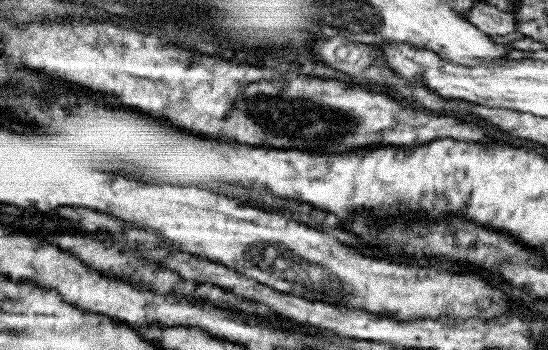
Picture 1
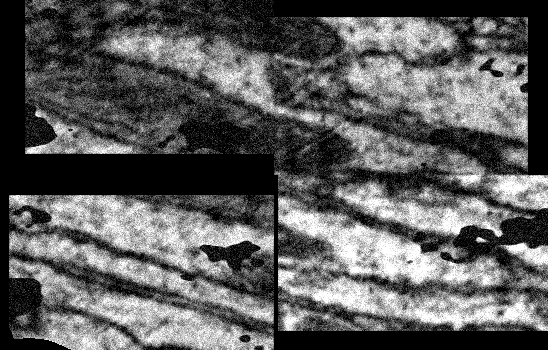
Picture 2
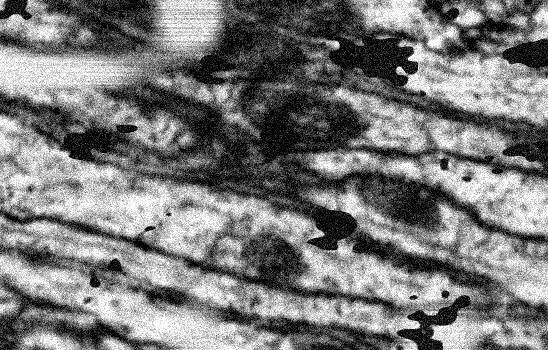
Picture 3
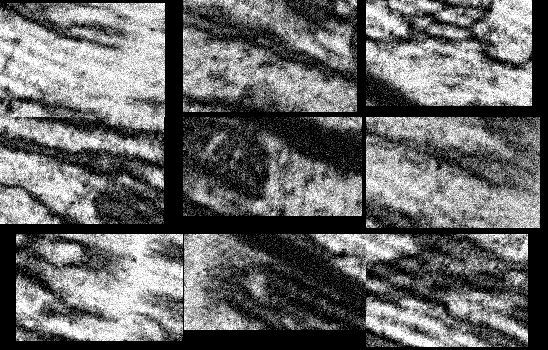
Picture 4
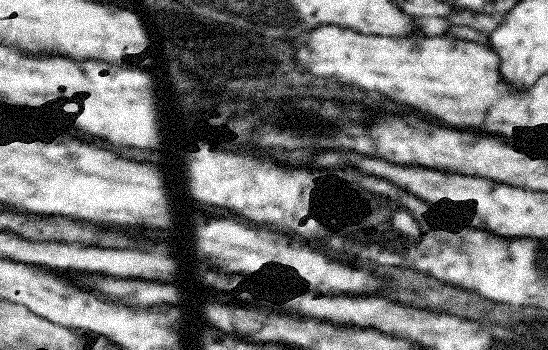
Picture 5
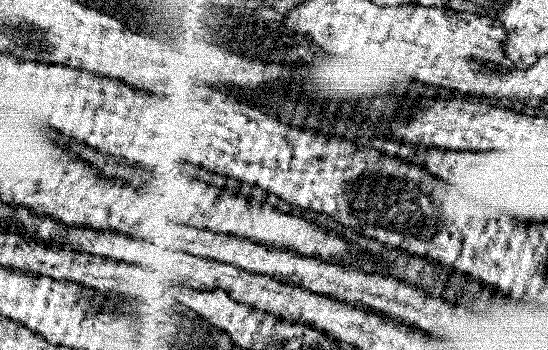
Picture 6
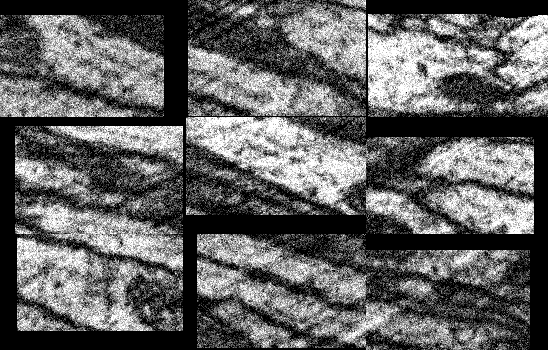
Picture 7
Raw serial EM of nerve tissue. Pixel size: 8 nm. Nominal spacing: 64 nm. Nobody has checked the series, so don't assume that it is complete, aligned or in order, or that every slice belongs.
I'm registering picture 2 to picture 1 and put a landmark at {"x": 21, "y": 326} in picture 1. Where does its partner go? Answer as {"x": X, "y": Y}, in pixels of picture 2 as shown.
{"x": 33, "y": 333}

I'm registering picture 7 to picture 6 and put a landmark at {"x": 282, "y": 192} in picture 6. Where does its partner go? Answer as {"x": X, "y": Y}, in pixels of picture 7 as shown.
{"x": 281, "y": 185}

